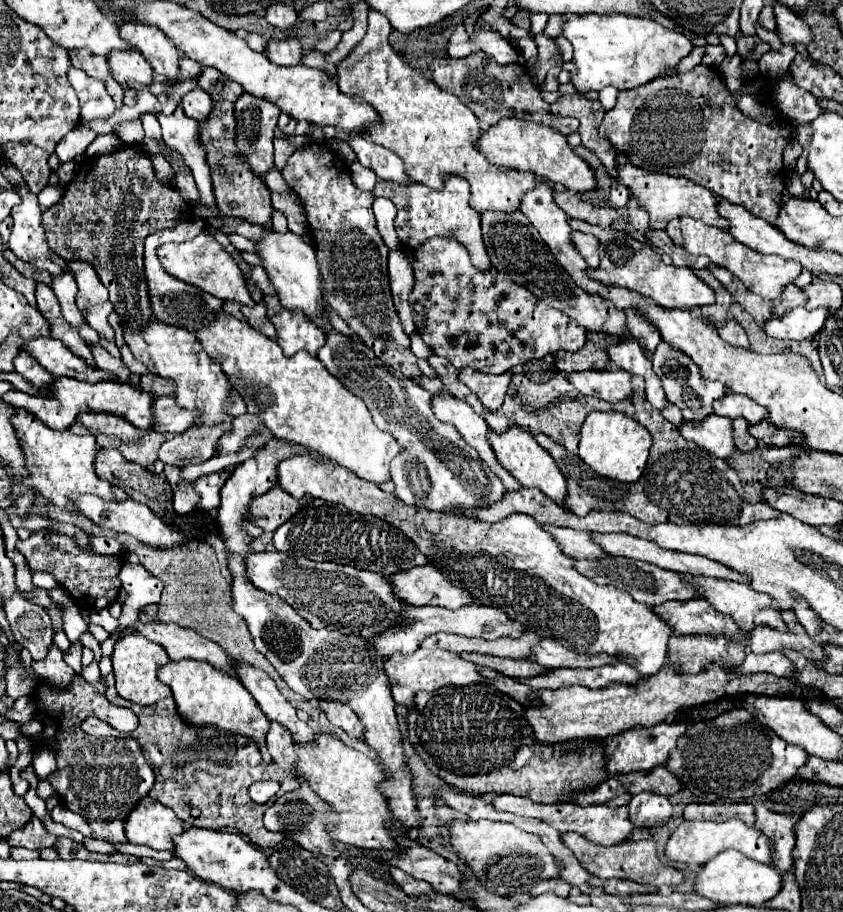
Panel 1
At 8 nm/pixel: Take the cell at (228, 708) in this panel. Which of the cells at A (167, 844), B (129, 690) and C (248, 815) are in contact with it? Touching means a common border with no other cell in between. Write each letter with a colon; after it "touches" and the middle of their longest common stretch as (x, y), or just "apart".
A: apart
B: touches (161, 680)
C: touches (221, 730)

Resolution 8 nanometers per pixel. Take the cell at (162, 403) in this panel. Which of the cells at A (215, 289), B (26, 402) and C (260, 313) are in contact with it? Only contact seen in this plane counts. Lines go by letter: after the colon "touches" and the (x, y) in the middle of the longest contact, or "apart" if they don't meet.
A: apart
B: touches (151, 414)
C: apart

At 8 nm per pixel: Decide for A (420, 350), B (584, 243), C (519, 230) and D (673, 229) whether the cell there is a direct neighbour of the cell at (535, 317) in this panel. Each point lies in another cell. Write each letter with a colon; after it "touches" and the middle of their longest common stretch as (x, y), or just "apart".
A: touches (424, 342)
B: apart
C: touches (540, 298)
D: apart

